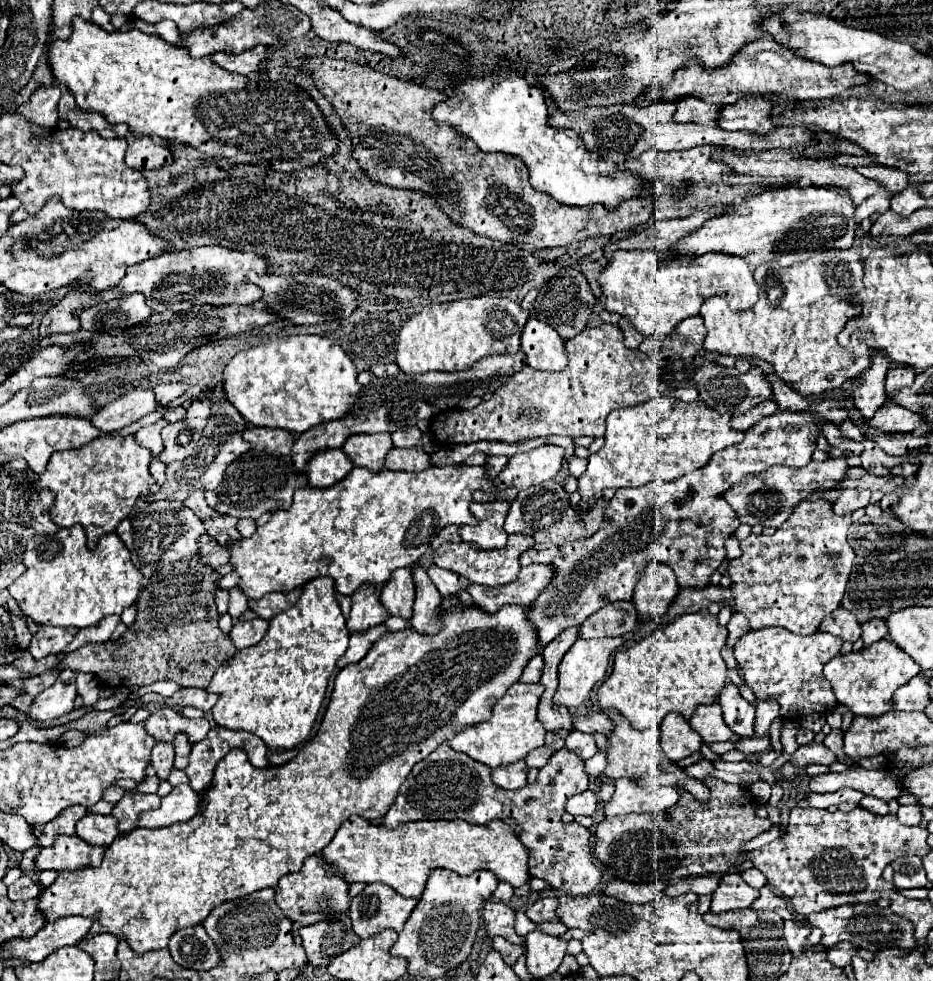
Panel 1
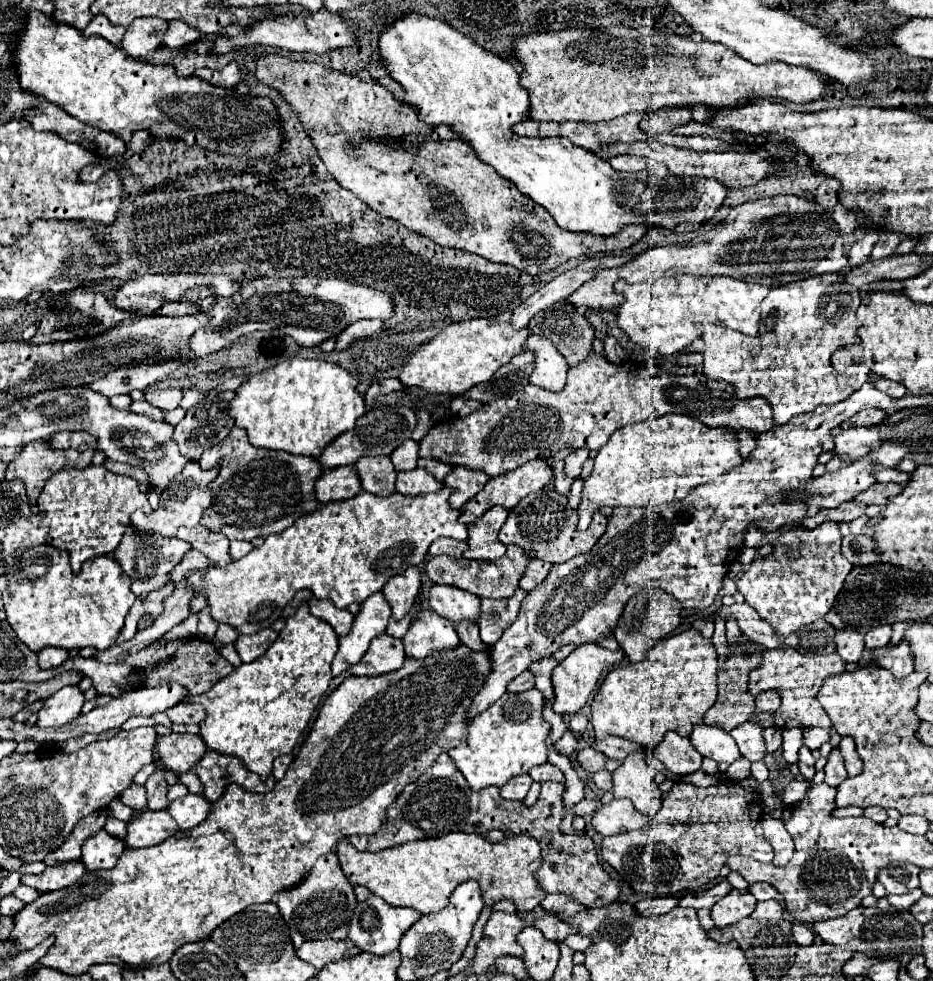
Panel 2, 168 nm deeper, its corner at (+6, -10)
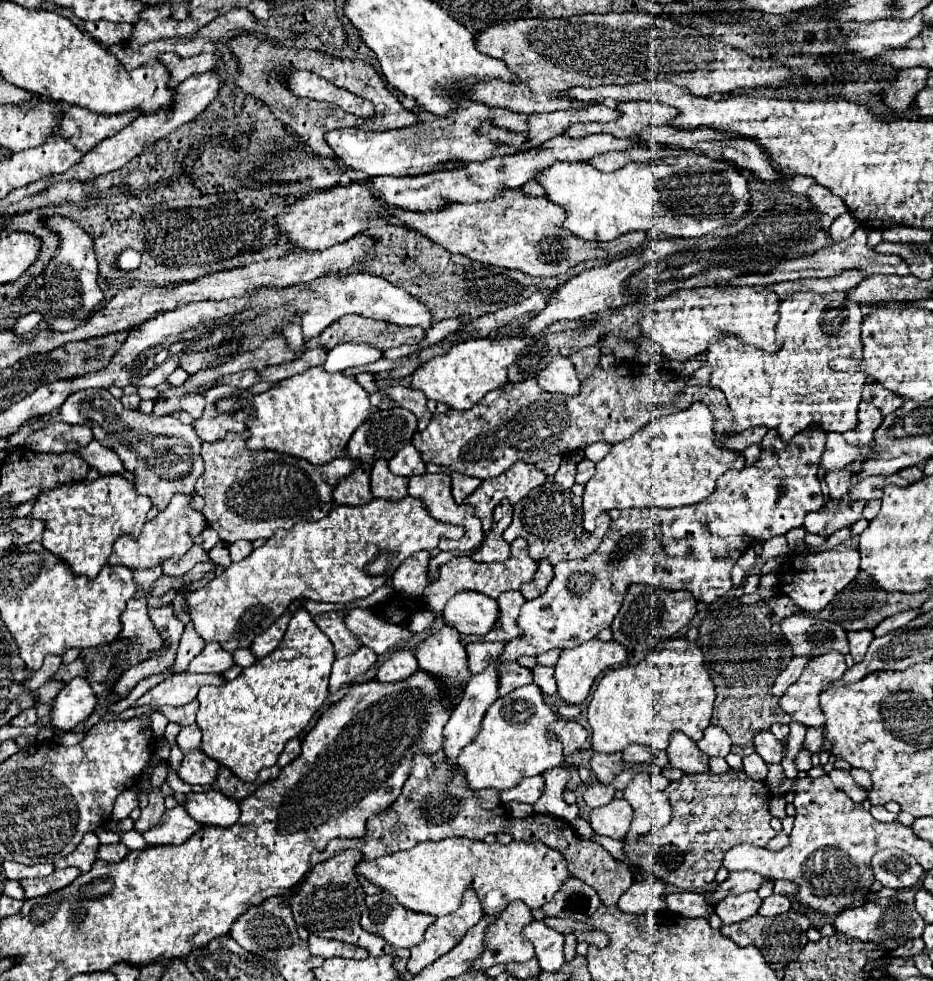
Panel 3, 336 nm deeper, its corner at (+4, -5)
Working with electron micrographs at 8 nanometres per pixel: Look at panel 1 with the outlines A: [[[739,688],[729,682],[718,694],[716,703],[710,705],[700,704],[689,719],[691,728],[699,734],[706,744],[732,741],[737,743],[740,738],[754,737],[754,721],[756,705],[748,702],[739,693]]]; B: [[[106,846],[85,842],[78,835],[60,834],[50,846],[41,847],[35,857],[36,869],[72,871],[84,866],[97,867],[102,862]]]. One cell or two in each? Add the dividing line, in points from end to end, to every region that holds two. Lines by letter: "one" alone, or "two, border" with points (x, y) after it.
A: two, border (717, 702), (724, 723), (740, 737)
B: one

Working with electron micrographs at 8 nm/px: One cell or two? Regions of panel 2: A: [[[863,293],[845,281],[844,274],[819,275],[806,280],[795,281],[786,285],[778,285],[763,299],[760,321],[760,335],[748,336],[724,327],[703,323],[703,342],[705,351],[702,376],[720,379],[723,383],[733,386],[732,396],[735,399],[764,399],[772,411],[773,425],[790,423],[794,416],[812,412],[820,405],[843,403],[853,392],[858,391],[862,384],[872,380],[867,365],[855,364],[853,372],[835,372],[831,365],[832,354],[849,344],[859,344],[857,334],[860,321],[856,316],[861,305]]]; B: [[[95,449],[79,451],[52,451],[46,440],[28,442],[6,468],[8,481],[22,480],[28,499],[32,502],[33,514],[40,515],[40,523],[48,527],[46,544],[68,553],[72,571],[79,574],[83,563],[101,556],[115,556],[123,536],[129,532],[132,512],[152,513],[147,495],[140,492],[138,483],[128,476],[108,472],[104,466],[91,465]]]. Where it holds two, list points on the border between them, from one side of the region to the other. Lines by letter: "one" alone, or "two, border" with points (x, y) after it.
A: one
B: two, border (90, 465), (83, 468), (66, 468), (57, 471), (44, 484), (40, 494), (33, 503)

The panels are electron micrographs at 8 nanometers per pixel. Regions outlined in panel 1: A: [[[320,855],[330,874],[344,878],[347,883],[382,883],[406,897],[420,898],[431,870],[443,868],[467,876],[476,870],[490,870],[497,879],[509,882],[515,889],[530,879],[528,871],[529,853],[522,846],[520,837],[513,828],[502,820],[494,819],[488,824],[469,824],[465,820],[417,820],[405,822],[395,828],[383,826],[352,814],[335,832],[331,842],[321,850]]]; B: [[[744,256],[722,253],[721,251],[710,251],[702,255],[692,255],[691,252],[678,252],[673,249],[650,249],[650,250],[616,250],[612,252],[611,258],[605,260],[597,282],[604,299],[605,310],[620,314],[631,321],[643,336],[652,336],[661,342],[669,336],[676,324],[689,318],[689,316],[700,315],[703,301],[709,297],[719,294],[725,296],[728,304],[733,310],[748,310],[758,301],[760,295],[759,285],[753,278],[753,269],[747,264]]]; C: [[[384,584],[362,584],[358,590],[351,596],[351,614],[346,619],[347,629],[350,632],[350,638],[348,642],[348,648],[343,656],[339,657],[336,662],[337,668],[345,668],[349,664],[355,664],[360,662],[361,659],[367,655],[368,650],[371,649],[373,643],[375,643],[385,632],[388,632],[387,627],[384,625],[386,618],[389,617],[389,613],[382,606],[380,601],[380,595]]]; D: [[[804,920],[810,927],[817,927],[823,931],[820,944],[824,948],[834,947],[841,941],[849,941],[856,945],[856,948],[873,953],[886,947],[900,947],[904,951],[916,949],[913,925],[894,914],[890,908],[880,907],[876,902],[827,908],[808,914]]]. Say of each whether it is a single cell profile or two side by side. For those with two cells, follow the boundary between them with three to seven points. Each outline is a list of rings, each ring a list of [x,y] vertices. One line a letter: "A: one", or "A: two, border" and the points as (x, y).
A: one
B: one
C: two, border (383, 623), (366, 628), (350, 633)
D: one

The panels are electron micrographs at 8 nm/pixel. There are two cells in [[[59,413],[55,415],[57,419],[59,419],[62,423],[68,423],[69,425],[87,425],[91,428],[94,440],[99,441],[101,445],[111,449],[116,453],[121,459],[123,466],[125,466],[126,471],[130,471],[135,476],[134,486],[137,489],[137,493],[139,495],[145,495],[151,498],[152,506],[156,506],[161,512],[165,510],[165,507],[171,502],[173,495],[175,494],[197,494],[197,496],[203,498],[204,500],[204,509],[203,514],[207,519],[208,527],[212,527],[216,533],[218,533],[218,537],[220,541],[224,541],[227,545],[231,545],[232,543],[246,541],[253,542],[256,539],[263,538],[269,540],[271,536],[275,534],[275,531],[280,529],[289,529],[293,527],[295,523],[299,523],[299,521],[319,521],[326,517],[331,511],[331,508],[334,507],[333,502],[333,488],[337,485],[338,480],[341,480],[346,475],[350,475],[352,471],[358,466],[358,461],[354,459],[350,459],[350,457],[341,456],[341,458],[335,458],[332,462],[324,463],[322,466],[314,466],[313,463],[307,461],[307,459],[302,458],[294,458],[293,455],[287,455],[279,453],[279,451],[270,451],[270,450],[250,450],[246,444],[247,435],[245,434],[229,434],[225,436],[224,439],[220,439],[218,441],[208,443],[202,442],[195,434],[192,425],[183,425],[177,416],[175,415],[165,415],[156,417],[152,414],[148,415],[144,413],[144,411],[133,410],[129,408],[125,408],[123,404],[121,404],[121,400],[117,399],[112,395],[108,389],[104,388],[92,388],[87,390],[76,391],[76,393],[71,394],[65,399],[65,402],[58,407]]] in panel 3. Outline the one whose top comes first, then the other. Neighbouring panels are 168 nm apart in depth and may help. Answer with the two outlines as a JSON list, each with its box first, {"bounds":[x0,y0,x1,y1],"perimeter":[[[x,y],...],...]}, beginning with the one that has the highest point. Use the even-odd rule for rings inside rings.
[{"bounds":[55,388,204,512],"perimeter":[[[92,388],[76,391],[65,399],[65,402],[58,407],[59,413],[55,415],[62,423],[69,425],[87,425],[91,428],[94,440],[101,445],[111,449],[121,459],[126,471],[130,471],[135,476],[134,486],[139,495],[151,498],[152,506],[156,506],[161,512],[171,502],[175,494],[192,494],[197,479],[204,470],[204,461],[200,455],[202,441],[193,430],[192,425],[183,425],[177,416],[165,415],[156,417],[148,415],[144,411],[125,408],[121,400],[112,395],[108,389]]]},{"bounds":[194,434,358,545],"perimeter":[[[229,434],[224,439],[208,443],[202,442],[200,449],[204,461],[203,474],[194,487],[194,494],[203,498],[203,514],[208,527],[212,527],[220,541],[227,545],[246,541],[253,542],[263,538],[269,540],[280,529],[289,529],[299,521],[319,521],[326,517],[334,507],[333,488],[346,475],[350,475],[358,466],[358,461],[341,456],[322,466],[314,466],[307,459],[294,458],[293,455],[270,450],[250,450],[246,444],[247,435]]]}]

